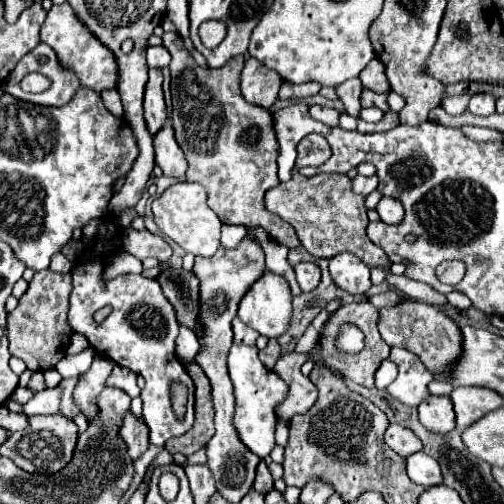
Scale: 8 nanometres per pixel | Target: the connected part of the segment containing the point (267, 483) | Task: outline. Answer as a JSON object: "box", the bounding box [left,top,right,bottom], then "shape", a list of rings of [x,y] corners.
{"box":[253,460,273,494],"shape":[[[261,460],[261,464],[257,466],[257,476],[255,476],[255,482],[253,482],[253,488],[267,494],[271,488],[273,488],[273,478],[271,478],[271,472],[265,464],[265,460]]]}

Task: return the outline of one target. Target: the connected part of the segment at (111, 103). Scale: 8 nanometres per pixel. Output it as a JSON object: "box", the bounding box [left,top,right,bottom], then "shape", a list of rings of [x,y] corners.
{"box":[101,88,123,117],"shape":[[[116,88],[111,90],[104,90],[101,93],[102,101],[105,107],[114,115],[118,117],[123,116],[123,105],[121,102],[120,95]]]}

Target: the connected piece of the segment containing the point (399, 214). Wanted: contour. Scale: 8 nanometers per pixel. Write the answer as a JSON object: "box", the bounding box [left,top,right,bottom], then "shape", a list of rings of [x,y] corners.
{"box":[377,198,405,224],"shape":[[[381,198],[381,202],[377,204],[377,212],[385,224],[399,224],[403,222],[401,218],[405,218],[403,204],[393,198]]]}

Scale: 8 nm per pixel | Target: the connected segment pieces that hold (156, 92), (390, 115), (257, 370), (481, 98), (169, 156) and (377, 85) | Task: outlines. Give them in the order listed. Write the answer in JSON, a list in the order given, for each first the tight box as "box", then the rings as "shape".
[{"box":[145,69,167,134],"shape":[[[160,69],[149,70],[149,82],[145,86],[145,122],[151,134],[155,134],[167,122],[167,108],[163,100],[163,74]]]},{"box":[357,112,399,132],"shape":[[[385,112],[385,116],[377,122],[377,124],[367,124],[361,118],[357,118],[357,130],[359,132],[387,132],[391,128],[395,128],[399,124],[399,116],[397,112]]]},{"box":[229,344,287,458],"shape":[[[233,344],[229,352],[229,376],[235,388],[235,414],[233,426],[237,430],[239,440],[259,458],[265,458],[275,446],[275,406],[285,398],[287,386],[285,382],[269,368],[261,364],[257,358],[257,346]]]},{"box":[467,94,495,116],"shape":[[[475,94],[467,110],[475,116],[489,116],[495,112],[495,98],[491,94]]]},{"box":[153,124,187,178],"shape":[[[171,124],[163,126],[163,130],[159,130],[159,134],[153,136],[153,146],[155,146],[155,162],[165,176],[175,178],[185,176],[187,160],[175,140],[175,130],[171,130]]]},{"box":[359,58,391,92],"shape":[[[373,58],[365,66],[365,70],[359,74],[359,78],[361,78],[363,86],[369,88],[369,90],[375,90],[375,92],[387,92],[387,90],[391,90],[389,82],[387,82],[387,76],[385,76],[385,66],[377,58]]]}]

